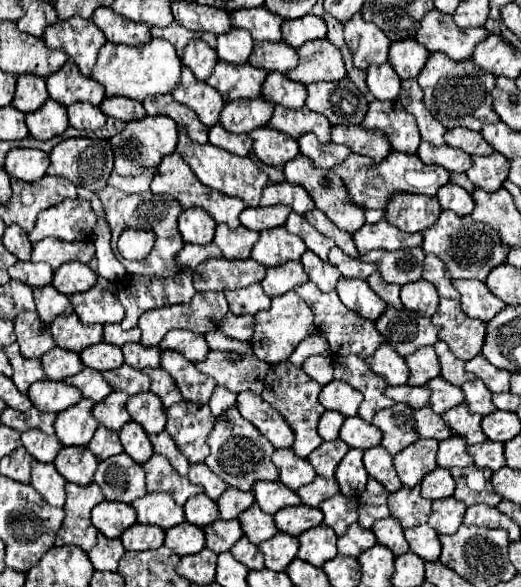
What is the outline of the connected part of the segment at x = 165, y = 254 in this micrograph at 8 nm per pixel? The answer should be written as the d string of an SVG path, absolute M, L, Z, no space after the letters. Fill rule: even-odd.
M105 186L103 190L97 192L99 200L103 202L103 210L105 210L105 216L107 216L107 222L111 226L111 248L115 252L115 256L123 262L123 266L127 268L127 274L143 274L143 276L159 276L159 278L165 278L165 276L173 276L177 274L177 266L175 266L175 254L185 246L179 230L177 230L177 218L181 214L181 206L175 198L163 194L163 196L157 196L157 194L151 194L151 192L141 192L141 194L125 194L121 190L115 190L113 186ZM123 228L149 228L149 230L155 230L155 246L153 250L149 252L149 256L145 260L127 260L119 254L117 250L117 238L121 234Z

